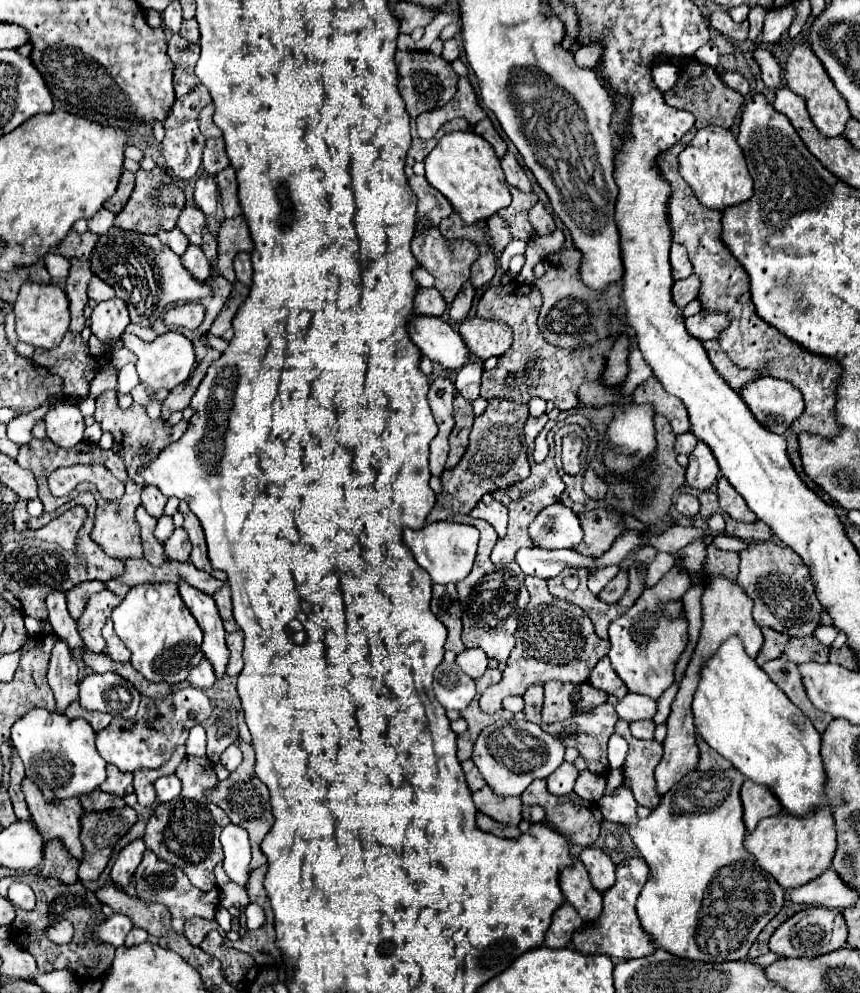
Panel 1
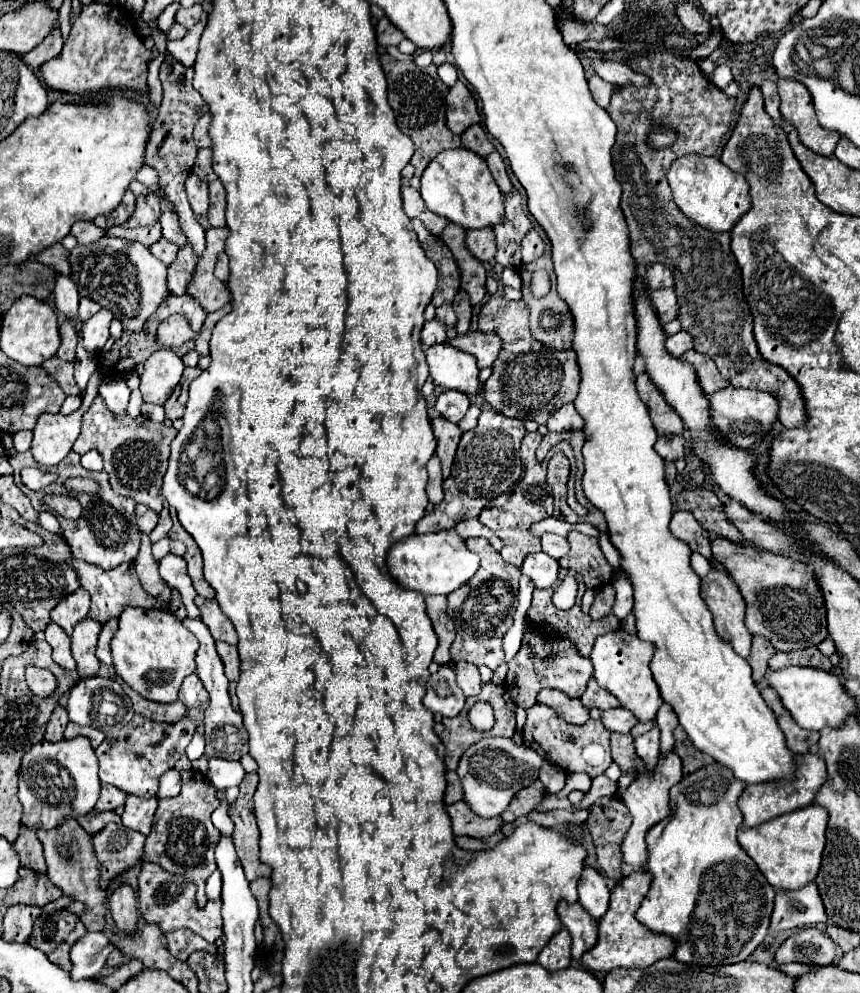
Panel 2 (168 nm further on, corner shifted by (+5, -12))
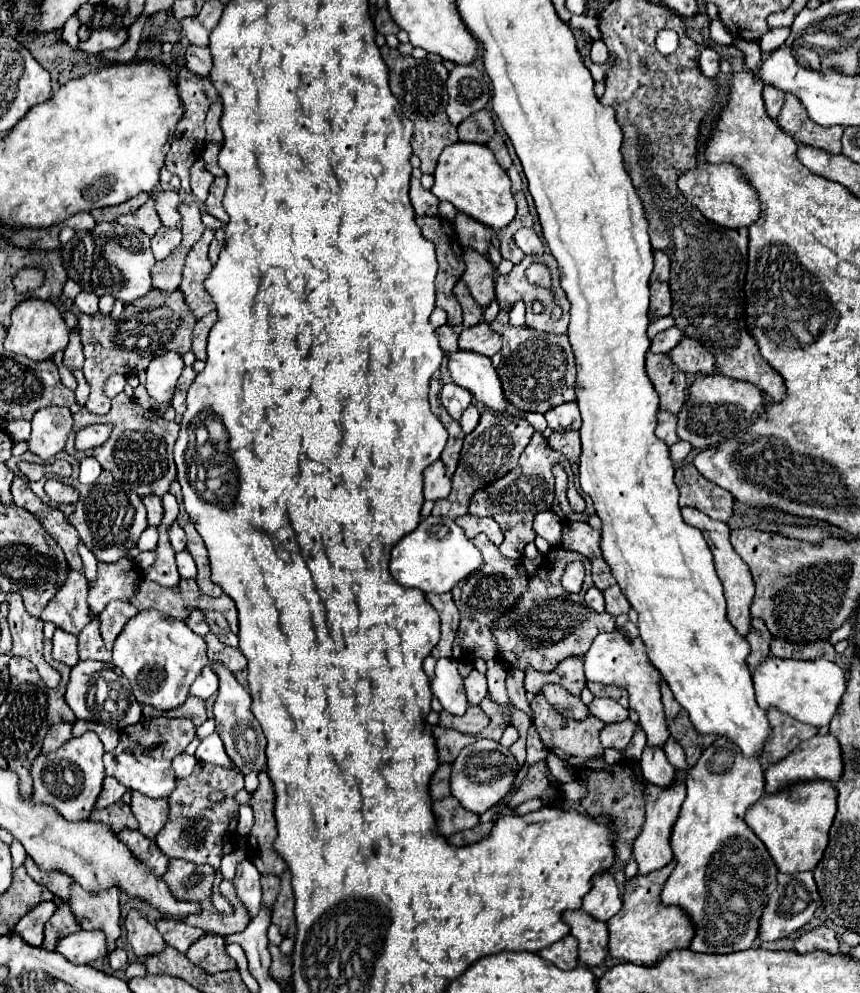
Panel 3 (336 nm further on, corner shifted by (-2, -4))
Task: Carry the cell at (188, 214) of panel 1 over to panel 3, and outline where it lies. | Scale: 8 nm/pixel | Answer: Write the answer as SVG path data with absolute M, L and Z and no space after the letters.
M160 190L156 196L156 212L162 220L164 226L170 228L178 228L182 222L182 216L178 212L178 204L180 204L180 196L176 190Z

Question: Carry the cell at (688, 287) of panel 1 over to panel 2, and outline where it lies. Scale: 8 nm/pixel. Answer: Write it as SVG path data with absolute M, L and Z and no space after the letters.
M673 288L653 290L653 292L649 292L649 300L651 300L651 306L655 308L661 324L667 324L677 318L677 296L675 296Z

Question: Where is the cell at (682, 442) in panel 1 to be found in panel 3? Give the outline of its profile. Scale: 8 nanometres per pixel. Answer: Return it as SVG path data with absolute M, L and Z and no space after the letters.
M664 410L658 412L658 428L656 428L656 436L662 438L668 446L672 446L672 444L676 444L676 442L680 440L678 434L676 434L676 426L678 426L678 420L676 420L674 414L664 412Z

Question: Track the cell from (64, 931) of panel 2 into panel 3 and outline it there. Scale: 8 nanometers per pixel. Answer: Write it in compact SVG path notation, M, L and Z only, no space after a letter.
M62 904L62 906L58 906L58 910L54 912L54 916L46 924L42 946L46 950L56 950L56 944L58 944L60 936L64 938L64 936L74 934L78 930L80 930L80 924L76 922L76 916L68 908L68 904Z

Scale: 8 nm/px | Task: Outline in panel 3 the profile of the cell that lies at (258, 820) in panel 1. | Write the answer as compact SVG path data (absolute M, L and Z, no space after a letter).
M260 772L260 786L252 794L252 810L254 826L250 836L246 838L248 858L260 874L282 874L288 866L272 848L272 842L276 838L274 790L266 772Z

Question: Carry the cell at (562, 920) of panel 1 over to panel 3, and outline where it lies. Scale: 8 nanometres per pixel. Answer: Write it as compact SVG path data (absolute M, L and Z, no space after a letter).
M568 934L562 940L558 940L556 944L544 948L540 952L540 956L544 960L552 962L560 970L572 970L578 966L578 940L572 934Z

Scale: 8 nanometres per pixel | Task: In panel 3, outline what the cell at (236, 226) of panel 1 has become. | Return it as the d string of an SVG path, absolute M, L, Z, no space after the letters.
M206 230L200 242L192 248L192 252L186 258L184 266L184 278L180 284L180 290L186 296L186 304L192 308L192 312L200 318L216 308L212 296L204 288L204 280L208 278L208 272L212 270L212 264L208 260L208 246L212 238L216 236L214 230Z

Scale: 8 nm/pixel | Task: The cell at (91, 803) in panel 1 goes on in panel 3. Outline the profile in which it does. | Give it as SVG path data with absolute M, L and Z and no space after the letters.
M116 802L116 804L112 804L108 808L102 808L102 810L94 808L90 818L96 820L96 822L102 822L106 826L110 826L114 832L118 832L122 828L138 828L138 822L132 816L130 806L124 804L124 802Z

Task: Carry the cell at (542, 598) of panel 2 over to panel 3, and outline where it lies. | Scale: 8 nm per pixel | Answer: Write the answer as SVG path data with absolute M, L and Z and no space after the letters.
M550 548L548 558L540 562L538 572L530 578L530 586L524 596L520 596L518 604L514 604L514 608L496 622L500 660L510 662L518 670L532 666L536 670L550 672L564 658L584 656L598 634L612 632L616 628L612 614L598 614L588 608L584 602L586 588L580 594L568 594L562 590L560 574L570 562L580 562L580 556L562 554L560 550L562 548Z

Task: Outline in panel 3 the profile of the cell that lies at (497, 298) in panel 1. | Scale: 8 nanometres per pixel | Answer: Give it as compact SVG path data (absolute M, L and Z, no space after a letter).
M500 310L490 328L498 332L504 340L502 344L502 364L496 368L504 396L522 412L548 412L558 404L576 400L576 358L570 348L568 336L556 336L548 332L538 332L528 326L512 326L508 322L508 310Z

